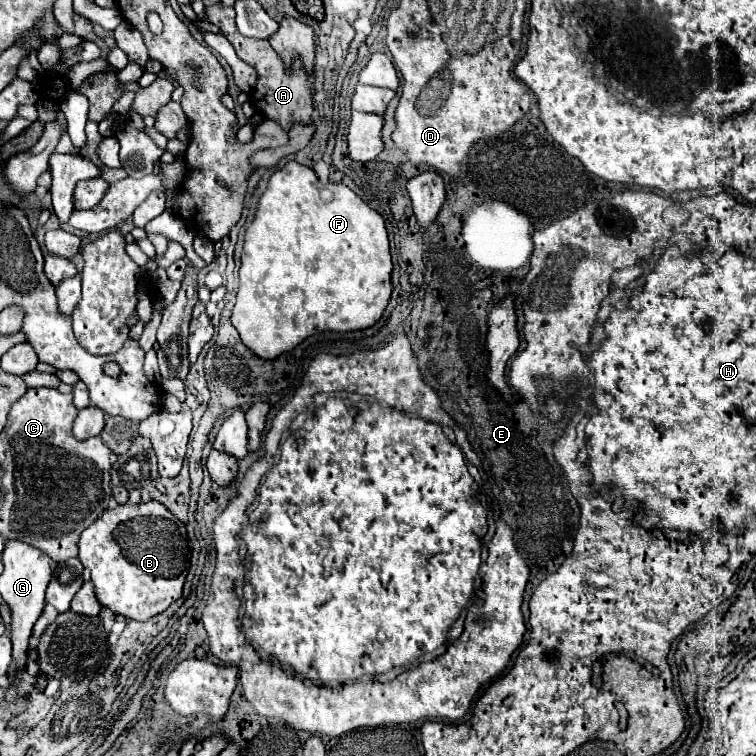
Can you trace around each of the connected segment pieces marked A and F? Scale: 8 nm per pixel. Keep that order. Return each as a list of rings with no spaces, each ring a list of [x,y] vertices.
[[[218,3],[218,5],[206,7],[204,13],[206,13],[206,21],[214,23],[220,29],[220,33],[232,43],[232,47],[236,49],[236,55],[258,71],[260,79],[258,79],[258,85],[254,87],[254,91],[250,93],[250,101],[266,117],[280,123],[280,127],[284,131],[288,131],[294,123],[312,123],[314,107],[312,107],[312,97],[310,97],[310,77],[306,77],[304,71],[300,69],[300,61],[294,63],[294,73],[286,75],[284,63],[280,61],[280,57],[276,55],[276,51],[270,47],[268,41],[264,41],[264,39],[246,39],[238,33],[236,23],[234,23],[234,9],[232,7],[224,7],[224,5]]]
[[[290,161],[270,177],[270,185],[268,185],[266,193],[260,197],[258,213],[256,213],[252,225],[246,229],[244,249],[242,249],[242,265],[240,265],[240,287],[238,287],[236,305],[232,309],[232,325],[238,329],[242,343],[256,357],[272,361],[278,355],[292,351],[306,337],[310,337],[318,331],[340,331],[340,333],[344,333],[344,331],[362,331],[362,329],[376,325],[380,321],[388,301],[390,301],[390,295],[392,295],[390,275],[392,275],[392,257],[390,257],[390,247],[388,247],[388,231],[386,231],[384,219],[380,217],[380,213],[370,209],[346,185],[338,185],[338,183],[326,183],[324,185],[310,167],[304,167],[296,161]]]

